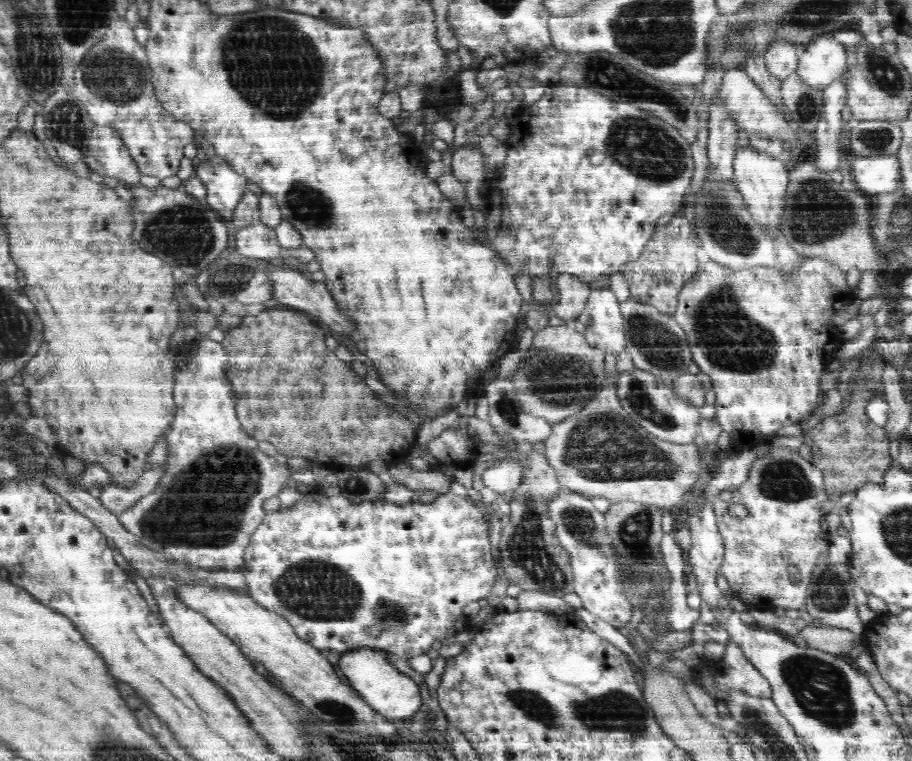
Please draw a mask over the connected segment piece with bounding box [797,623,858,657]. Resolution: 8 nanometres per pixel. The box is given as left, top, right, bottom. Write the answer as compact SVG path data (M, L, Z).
M821 623L817 628L812 624L807 625L797 635L803 637L807 644L816 650L844 657L853 648L852 643L858 638L850 630L830 627L827 623Z

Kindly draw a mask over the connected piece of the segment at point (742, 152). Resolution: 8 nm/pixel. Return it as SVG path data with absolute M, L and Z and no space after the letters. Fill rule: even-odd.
M738 145L738 150L736 150L736 155L733 160L733 169L734 169L734 180L735 186L740 191L741 196L746 201L748 212L754 217L756 223L762 225L768 233L772 233L774 237L781 238L779 234L780 223L784 203L787 195L787 184L788 184L788 171L790 165L782 158L772 158L770 155L765 153L760 153L751 148L740 148Z

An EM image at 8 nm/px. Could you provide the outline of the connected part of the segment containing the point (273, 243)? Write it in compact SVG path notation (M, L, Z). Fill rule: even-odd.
M262 222L256 223L254 226L242 227L236 234L235 241L237 248L235 252L238 252L245 257L262 259L266 261L272 258L277 262L284 253L284 249L278 242L275 229L266 226Z

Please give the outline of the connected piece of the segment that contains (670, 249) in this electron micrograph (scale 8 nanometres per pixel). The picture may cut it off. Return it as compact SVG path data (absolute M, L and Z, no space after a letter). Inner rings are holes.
M680 212L674 214L670 221L655 228L642 254L632 262L620 266L631 292L630 298L656 307L660 312L672 315L678 306L680 291L694 278L699 262L696 251L700 248L692 226Z

